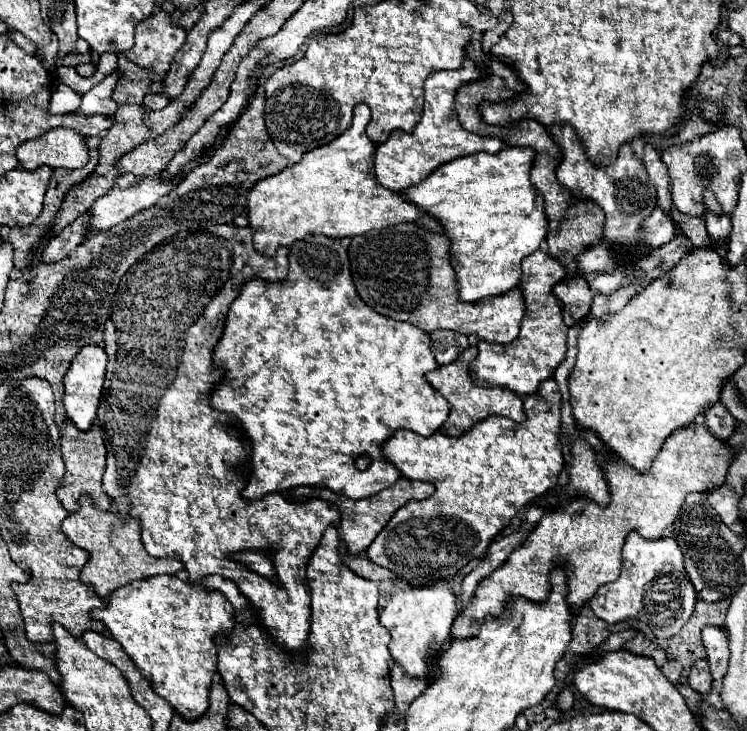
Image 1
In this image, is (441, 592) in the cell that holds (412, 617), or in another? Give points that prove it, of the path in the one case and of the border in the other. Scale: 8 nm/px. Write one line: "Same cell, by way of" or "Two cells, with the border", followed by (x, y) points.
Same cell, by way of (427, 606)

